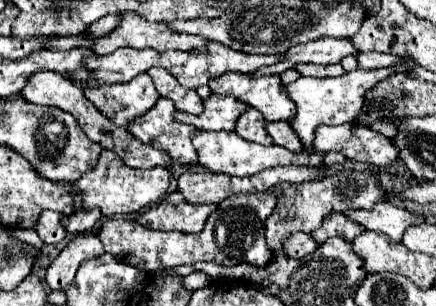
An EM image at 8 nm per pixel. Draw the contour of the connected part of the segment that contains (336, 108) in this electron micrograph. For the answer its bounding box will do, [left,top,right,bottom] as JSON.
[286,57,416,149]

